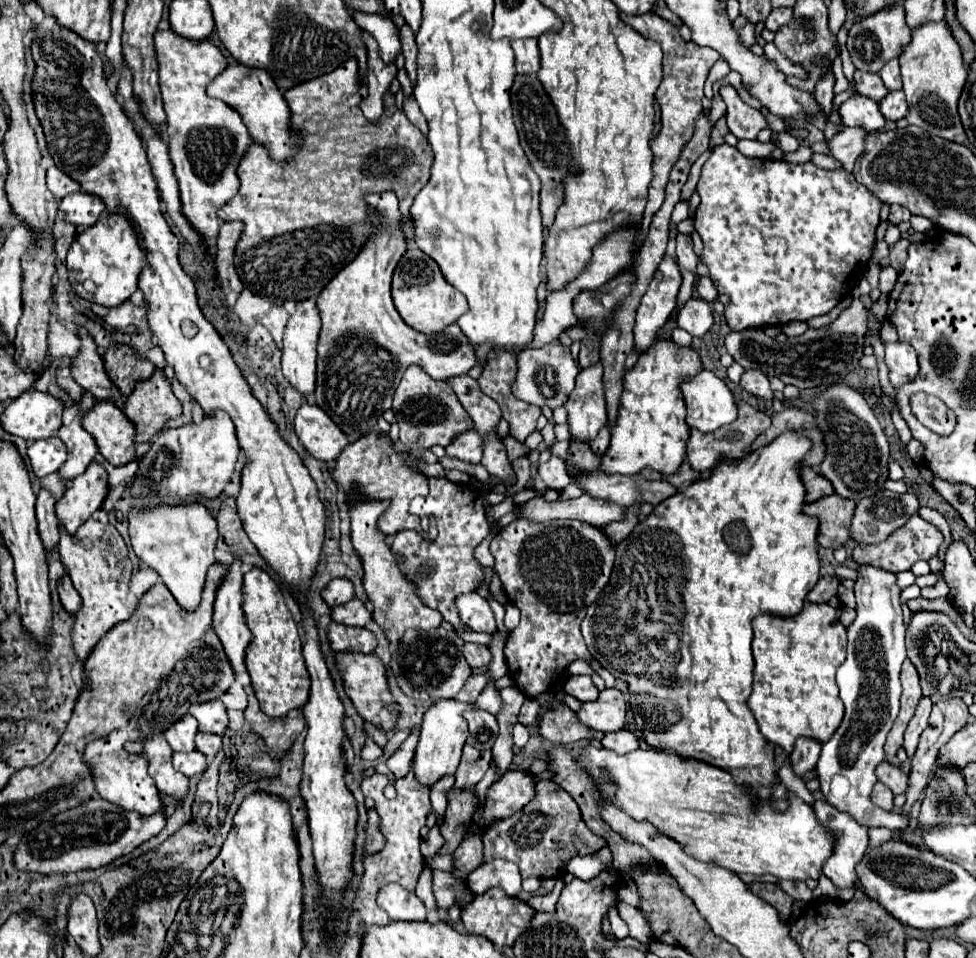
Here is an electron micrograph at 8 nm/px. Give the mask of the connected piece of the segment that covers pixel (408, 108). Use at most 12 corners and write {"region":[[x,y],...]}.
{"region":[[413,96],[405,100],[405,116],[427,136],[427,120]]}

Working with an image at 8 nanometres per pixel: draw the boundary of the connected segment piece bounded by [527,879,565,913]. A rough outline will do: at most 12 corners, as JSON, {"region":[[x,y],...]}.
{"region":[[556,879],[554,889],[533,896],[527,903],[536,911],[553,913],[564,885]]}

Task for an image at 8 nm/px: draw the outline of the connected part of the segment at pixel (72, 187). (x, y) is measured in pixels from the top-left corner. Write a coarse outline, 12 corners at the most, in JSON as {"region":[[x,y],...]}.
{"region":[[57,166],[47,170],[47,186],[57,198],[81,190]]}

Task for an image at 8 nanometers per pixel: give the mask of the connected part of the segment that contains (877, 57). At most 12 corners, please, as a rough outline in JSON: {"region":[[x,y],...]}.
{"region":[[901,4],[849,30],[853,66],[879,72],[911,42]]}

